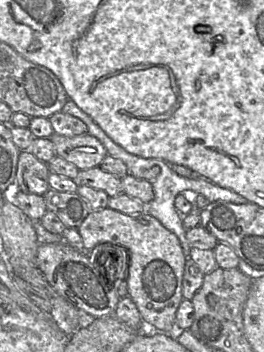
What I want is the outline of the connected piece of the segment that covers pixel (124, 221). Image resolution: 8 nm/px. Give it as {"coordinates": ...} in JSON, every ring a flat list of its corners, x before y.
{"coordinates":[[109,207,91,211,78,226,78,232,82,238,83,249,92,249,99,243,112,243,123,246,128,250,128,275,126,280,128,296,136,304,143,324,150,330,176,333,175,316,179,304,183,300,182,279,188,258,188,256,185,256,178,238,165,229,160,221,147,211,125,214]]}

